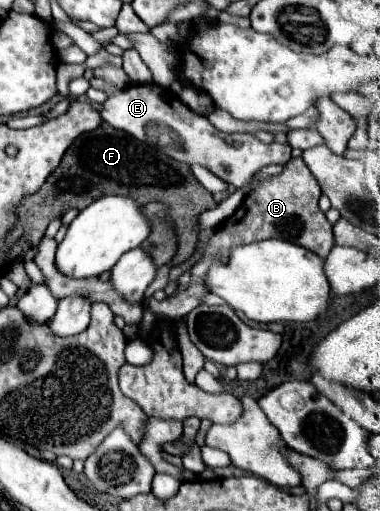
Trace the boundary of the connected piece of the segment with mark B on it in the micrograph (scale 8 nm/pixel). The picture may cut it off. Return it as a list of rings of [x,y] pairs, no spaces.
[[[293,157],[287,165],[283,165],[283,171],[279,175],[263,177],[261,181],[257,181],[255,189],[243,199],[241,207],[209,237],[205,251],[215,255],[241,243],[285,239],[289,243],[315,251],[319,257],[325,259],[329,249],[333,247],[333,231],[325,215],[319,211],[319,197],[321,189],[315,177],[311,175],[301,157]]]

